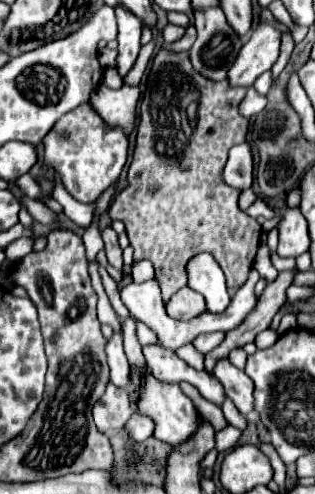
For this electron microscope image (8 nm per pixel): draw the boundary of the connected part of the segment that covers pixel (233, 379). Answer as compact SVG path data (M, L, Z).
M220 359L220 361L216 361L214 377L224 385L226 395L234 401L234 405L240 409L242 415L246 415L248 411L254 409L254 397L252 397L254 385L242 369L234 367L228 359Z

